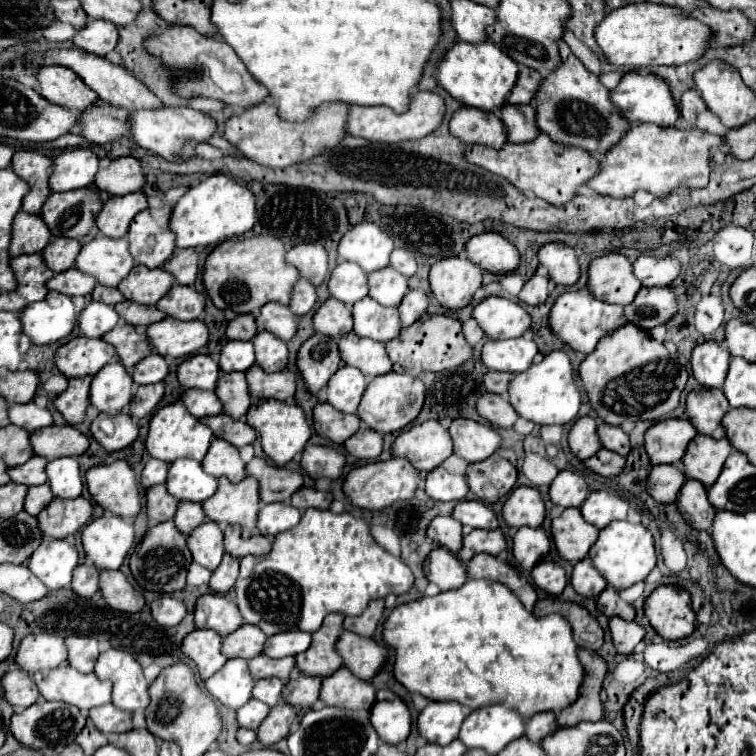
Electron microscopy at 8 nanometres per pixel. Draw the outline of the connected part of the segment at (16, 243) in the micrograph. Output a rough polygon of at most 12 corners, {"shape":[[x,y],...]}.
{"shape":[[19,211],[11,257],[41,253],[51,231],[39,215]]}

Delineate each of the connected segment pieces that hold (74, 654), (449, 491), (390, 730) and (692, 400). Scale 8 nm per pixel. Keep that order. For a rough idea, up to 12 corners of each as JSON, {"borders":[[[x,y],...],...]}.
{"borders":[[[67,637],[69,665],[91,673],[99,643],[93,637]],[[443,465],[429,471],[425,491],[435,501],[461,501],[465,473]],[[389,689],[377,693],[369,719],[381,741],[399,745],[411,713]],[[721,389],[687,395],[687,413],[699,433],[725,437],[731,409]]]}

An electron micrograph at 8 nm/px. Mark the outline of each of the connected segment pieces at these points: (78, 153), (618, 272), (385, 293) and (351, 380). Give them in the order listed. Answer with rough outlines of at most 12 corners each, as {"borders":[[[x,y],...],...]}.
{"borders":[[[91,149],[63,151],[51,191],[89,187],[99,171]],[[621,253],[589,265],[589,289],[607,303],[633,303],[641,281]],[[383,267],[369,273],[369,297],[399,305],[407,277]],[[343,365],[329,379],[327,401],[355,413],[367,377]]]}

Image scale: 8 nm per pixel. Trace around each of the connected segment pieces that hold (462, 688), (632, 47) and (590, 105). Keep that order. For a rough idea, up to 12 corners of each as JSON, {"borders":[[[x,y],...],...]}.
{"borders":[[[469,579],[395,607],[409,693],[525,717],[577,701],[569,619]],[[633,3],[593,37],[625,69],[697,61],[711,29],[675,7]],[[557,41],[535,123],[555,143],[605,151],[629,123]]]}

